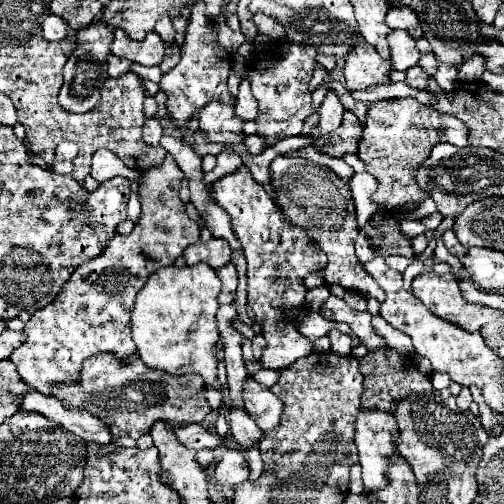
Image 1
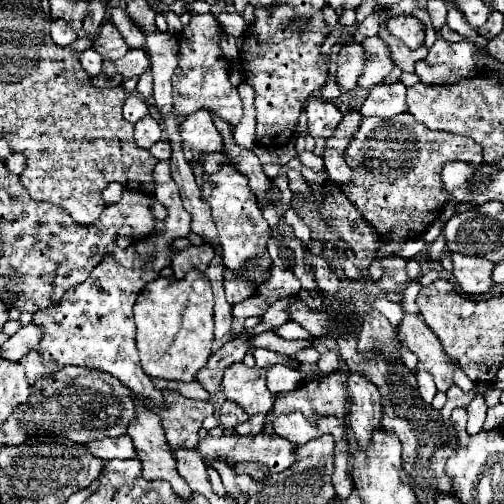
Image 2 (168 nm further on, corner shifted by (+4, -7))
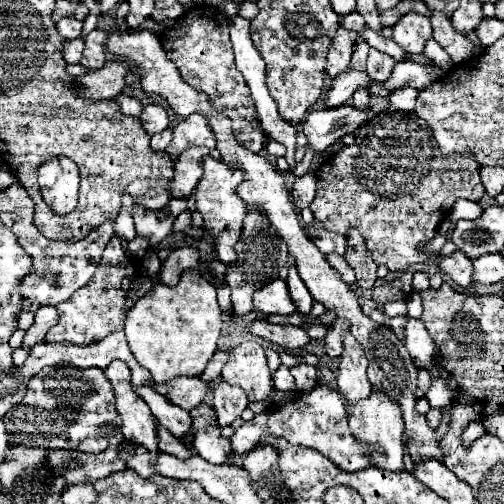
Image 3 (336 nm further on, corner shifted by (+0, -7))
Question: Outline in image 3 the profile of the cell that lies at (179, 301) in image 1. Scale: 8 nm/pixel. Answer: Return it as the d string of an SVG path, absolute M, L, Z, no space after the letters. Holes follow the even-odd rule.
M197 268L181 274L177 286L155 282L153 288L135 302L125 318L127 344L137 362L147 368L155 382L177 376L199 376L217 350L223 312L217 302L215 286Z

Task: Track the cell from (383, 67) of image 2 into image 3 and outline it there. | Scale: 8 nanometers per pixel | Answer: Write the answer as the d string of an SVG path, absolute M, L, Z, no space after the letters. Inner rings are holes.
M345 70L345 72L341 72L341 74L331 82L329 92L327 92L327 96L325 96L327 108L337 108L337 106L347 104L357 88L369 86L371 82L373 82L373 80L369 78L367 72L357 72L357 70Z

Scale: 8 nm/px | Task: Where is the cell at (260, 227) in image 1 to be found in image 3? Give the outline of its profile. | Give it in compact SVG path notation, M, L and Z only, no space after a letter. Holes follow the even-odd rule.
M205 156L201 160L203 166L203 176L195 188L195 208L203 216L203 228L213 236L213 246L217 250L217 256L223 264L229 264L229 260L235 260L235 242L239 240L239 232L243 226L243 216L245 216L245 204L239 200L235 188L243 180L243 172L227 168L227 164L213 160L211 156Z

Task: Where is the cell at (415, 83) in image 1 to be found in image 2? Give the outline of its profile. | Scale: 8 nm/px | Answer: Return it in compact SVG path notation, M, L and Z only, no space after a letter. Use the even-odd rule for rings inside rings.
M395 82L391 86L379 84L371 88L367 100L361 106L363 116L381 116L381 118L391 118L407 110L405 102L405 84Z

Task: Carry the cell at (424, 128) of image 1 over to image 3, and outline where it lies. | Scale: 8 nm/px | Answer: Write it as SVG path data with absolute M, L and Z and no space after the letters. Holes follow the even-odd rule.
M387 110L373 116L363 128L355 132L355 142L347 148L341 148L337 154L323 160L315 170L317 176L317 196L311 202L311 212L315 220L323 222L325 230L339 232L347 236L349 228L357 228L371 252L375 264L383 264L389 272L403 272L413 264L423 264L433 258L425 254L419 244L429 242L437 234L437 226L449 216L455 200L467 198L479 202L485 194L481 184L479 166L471 156L447 154L443 156L435 144L435 138L415 112Z

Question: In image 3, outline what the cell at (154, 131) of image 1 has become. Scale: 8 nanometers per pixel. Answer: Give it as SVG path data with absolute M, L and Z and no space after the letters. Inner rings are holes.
M159 104L143 106L143 110L139 114L139 120L141 120L147 134L157 134L157 132L161 132L161 130L165 130L169 126L167 110L163 106L159 106Z

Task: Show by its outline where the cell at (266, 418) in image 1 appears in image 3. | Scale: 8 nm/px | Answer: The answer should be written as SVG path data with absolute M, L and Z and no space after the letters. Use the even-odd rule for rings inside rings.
M249 340L229 350L229 360L221 370L227 384L239 384L251 402L271 394L271 374L265 360L265 350L259 342Z

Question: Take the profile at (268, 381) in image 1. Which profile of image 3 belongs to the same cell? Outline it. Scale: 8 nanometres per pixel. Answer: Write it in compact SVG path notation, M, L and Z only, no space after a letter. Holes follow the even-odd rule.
M279 366L279 370L273 374L273 384L277 390L283 390L283 392L295 392L295 380L289 372L287 366Z

